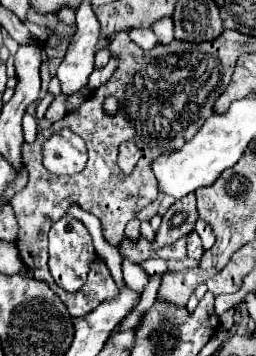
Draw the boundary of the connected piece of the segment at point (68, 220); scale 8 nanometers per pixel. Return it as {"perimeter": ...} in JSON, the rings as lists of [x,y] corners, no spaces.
{"perimeter":[[[64,216],[62,220],[58,220],[50,234],[48,234],[48,250],[50,250],[50,260],[48,260],[48,268],[50,268],[50,274],[54,278],[54,282],[66,290],[66,292],[76,292],[84,286],[86,282],[86,274],[88,274],[88,268],[90,264],[94,262],[96,254],[94,254],[94,246],[92,246],[92,236],[88,234],[86,226],[72,218],[72,216]]]}

